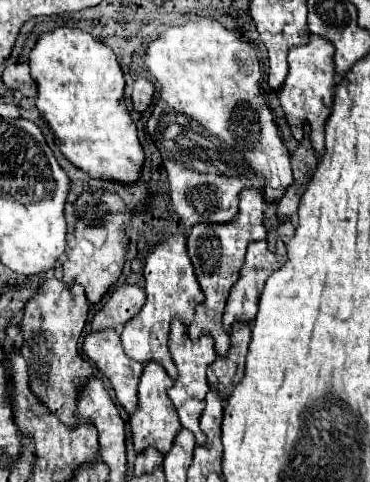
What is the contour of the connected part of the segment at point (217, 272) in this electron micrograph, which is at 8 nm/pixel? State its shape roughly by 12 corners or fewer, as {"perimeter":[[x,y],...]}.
{"perimeter":[[243,189],[227,225],[195,225],[187,237],[205,301],[189,337],[227,353],[221,325],[251,241],[267,239],[263,193]]}

